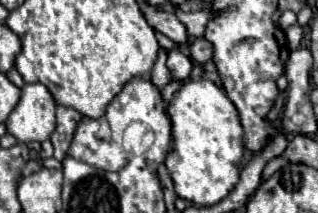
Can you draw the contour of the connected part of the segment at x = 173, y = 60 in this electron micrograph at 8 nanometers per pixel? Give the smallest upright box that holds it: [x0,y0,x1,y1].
[166,50,192,80]

